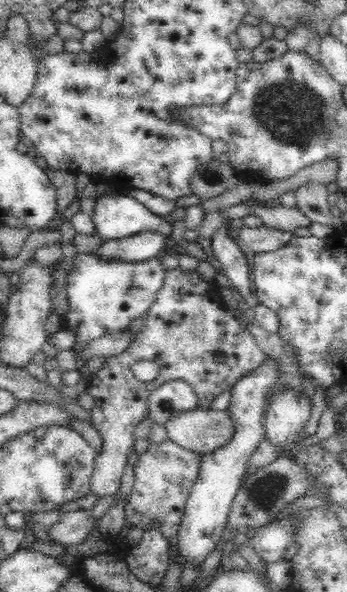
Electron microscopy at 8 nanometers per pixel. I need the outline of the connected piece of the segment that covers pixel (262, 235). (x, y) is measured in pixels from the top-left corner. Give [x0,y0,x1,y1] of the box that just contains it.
[237,224,293,253]

